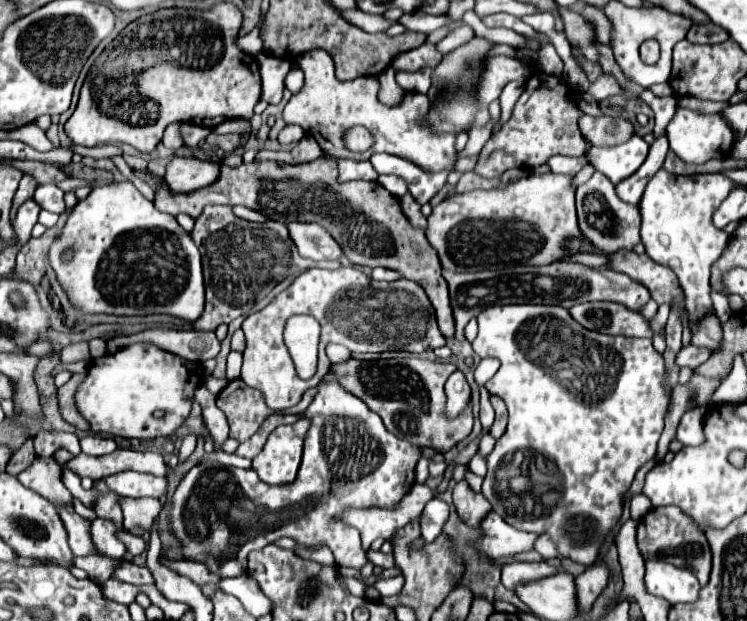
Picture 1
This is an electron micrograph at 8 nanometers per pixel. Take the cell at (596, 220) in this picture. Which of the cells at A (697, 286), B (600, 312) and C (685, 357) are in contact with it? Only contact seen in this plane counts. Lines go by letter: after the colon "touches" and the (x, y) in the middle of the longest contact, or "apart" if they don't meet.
A: touches (640, 224)
B: apart
C: apart

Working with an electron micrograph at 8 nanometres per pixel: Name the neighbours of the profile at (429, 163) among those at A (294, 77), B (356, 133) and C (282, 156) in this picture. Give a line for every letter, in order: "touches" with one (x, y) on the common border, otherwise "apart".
A: touches (303, 80)
B: touches (350, 128)
C: touches (316, 141)

